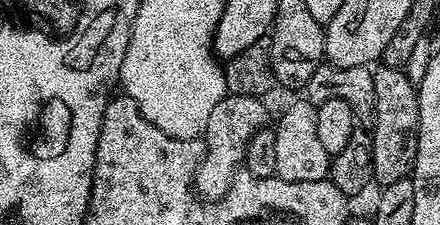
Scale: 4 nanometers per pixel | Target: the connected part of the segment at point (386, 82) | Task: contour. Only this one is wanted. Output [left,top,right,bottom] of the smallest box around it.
[372,65,420,187]

